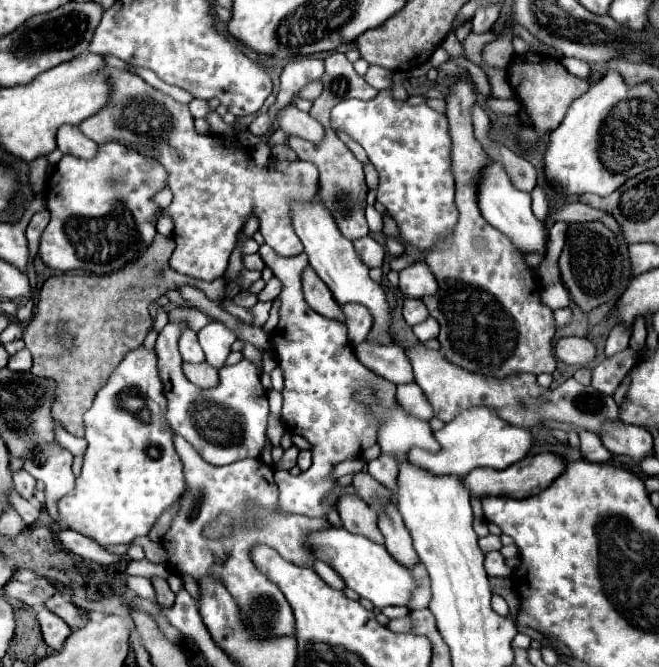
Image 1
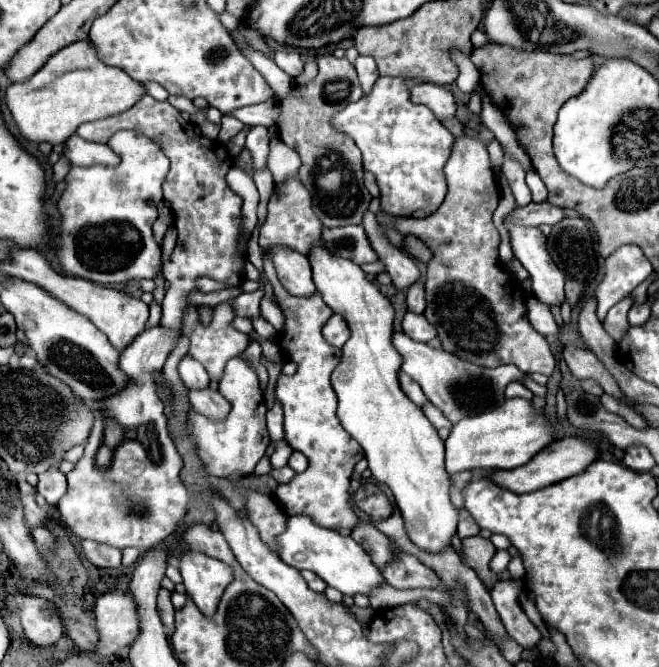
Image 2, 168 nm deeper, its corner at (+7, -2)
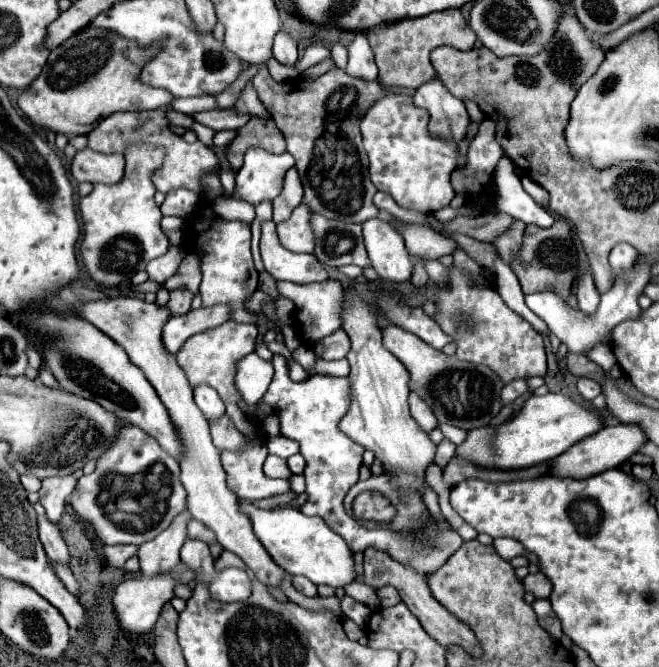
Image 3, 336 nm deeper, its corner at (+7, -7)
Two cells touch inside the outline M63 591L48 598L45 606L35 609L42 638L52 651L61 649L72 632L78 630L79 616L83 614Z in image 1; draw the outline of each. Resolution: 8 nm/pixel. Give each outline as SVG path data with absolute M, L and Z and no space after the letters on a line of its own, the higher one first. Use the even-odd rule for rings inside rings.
M63 591L53 595L53 597L48 598L45 602L44 608L49 609L58 617L61 617L63 621L69 625L72 632L78 630L78 620L79 616L83 614L80 608L77 608L74 603L70 600L69 596L63 597Z
M47 608L35 609L35 612L46 645L52 651L61 649L66 639L72 634L69 625Z

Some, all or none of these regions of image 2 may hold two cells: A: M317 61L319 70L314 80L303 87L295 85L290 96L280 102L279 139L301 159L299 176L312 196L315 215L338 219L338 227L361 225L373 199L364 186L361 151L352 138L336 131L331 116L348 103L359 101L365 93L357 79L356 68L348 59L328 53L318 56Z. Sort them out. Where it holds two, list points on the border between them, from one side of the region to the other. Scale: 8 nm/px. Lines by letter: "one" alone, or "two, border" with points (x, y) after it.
A: one

